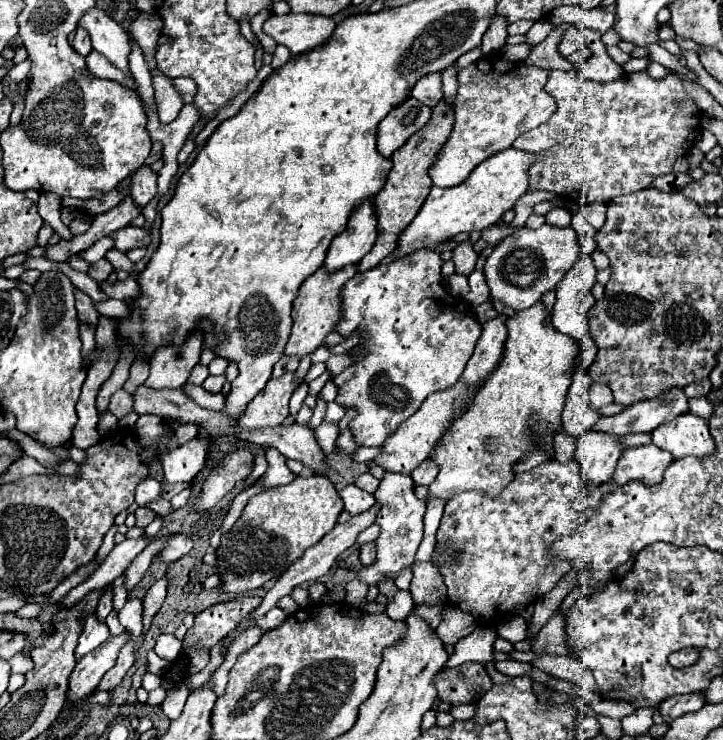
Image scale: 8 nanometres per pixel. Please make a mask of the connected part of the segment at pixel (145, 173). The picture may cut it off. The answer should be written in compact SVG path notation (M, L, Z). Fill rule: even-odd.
M142 166L132 174L130 194L138 206L146 206L146 202L150 202L150 198L154 198L154 194L156 194L156 172L150 166Z

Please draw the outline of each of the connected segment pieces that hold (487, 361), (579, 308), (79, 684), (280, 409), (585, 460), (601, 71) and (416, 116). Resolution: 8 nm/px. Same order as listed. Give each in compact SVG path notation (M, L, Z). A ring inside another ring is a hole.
M498 314L496 318L482 324L482 338L476 344L476 350L466 364L466 370L462 374L462 382L466 384L478 384L484 382L484 378L498 366L502 354L504 354L504 342L508 338L506 330L506 314Z
M580 256L576 260L576 264L568 270L568 274L562 278L562 282L558 282L556 286L556 304L554 304L554 310L552 310L552 326L558 330L558 332L564 332L564 334L570 334L574 340L580 342L580 354L576 358L576 368L578 366L590 366L594 362L594 356L596 356L596 344L594 340L590 338L590 332L588 332L588 310L594 306L594 296L592 296L592 286L596 284L596 268L594 268L594 262L590 256Z
M124 630L118 636L110 636L96 650L88 652L86 656L82 656L78 660L76 668L70 674L68 692L70 692L72 702L78 702L78 700L82 700L94 692L94 688L98 686L102 676L116 664L118 652L128 640L128 632L130 630Z
M294 374L270 378L270 382L248 404L246 412L238 420L238 430L262 430L276 428L288 416L288 400L292 396Z
M588 432L578 440L576 460L580 462L582 478L590 484L604 484L612 478L618 458L624 452L620 444L624 436L614 436L606 432Z
M578 24L578 30L584 34L584 40L590 42L590 48L592 48L592 56L588 60L584 60L582 64L578 64L578 72L588 78L588 80L594 80L594 82L614 82L618 80L624 70L620 64L616 64L608 52L606 52L606 46L602 44L600 40L600 32L596 30L590 30L586 28L584 24Z
M406 98L396 106L378 126L378 152L390 158L400 146L408 142L410 136L420 132L432 116L432 110L418 102L416 98Z

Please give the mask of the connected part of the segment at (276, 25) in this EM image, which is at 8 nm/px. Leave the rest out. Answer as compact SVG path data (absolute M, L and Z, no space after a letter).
M272 14L264 22L264 34L272 36L278 44L286 46L292 54L308 52L324 44L334 32L334 18L312 16L312 14Z

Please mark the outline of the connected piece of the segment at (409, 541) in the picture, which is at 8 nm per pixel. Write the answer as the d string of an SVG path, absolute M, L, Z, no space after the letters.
M384 472L384 478L380 480L378 490L374 492L376 502L380 506L376 524L380 526L380 536L376 538L376 564L368 568L360 568L356 572L356 578L366 584L378 584L384 576L396 578L398 572L404 566L410 566L414 560L414 554L422 542L422 532L424 532L424 512L426 512L426 502L418 500L414 496L414 480L412 476L396 474L396 472Z

